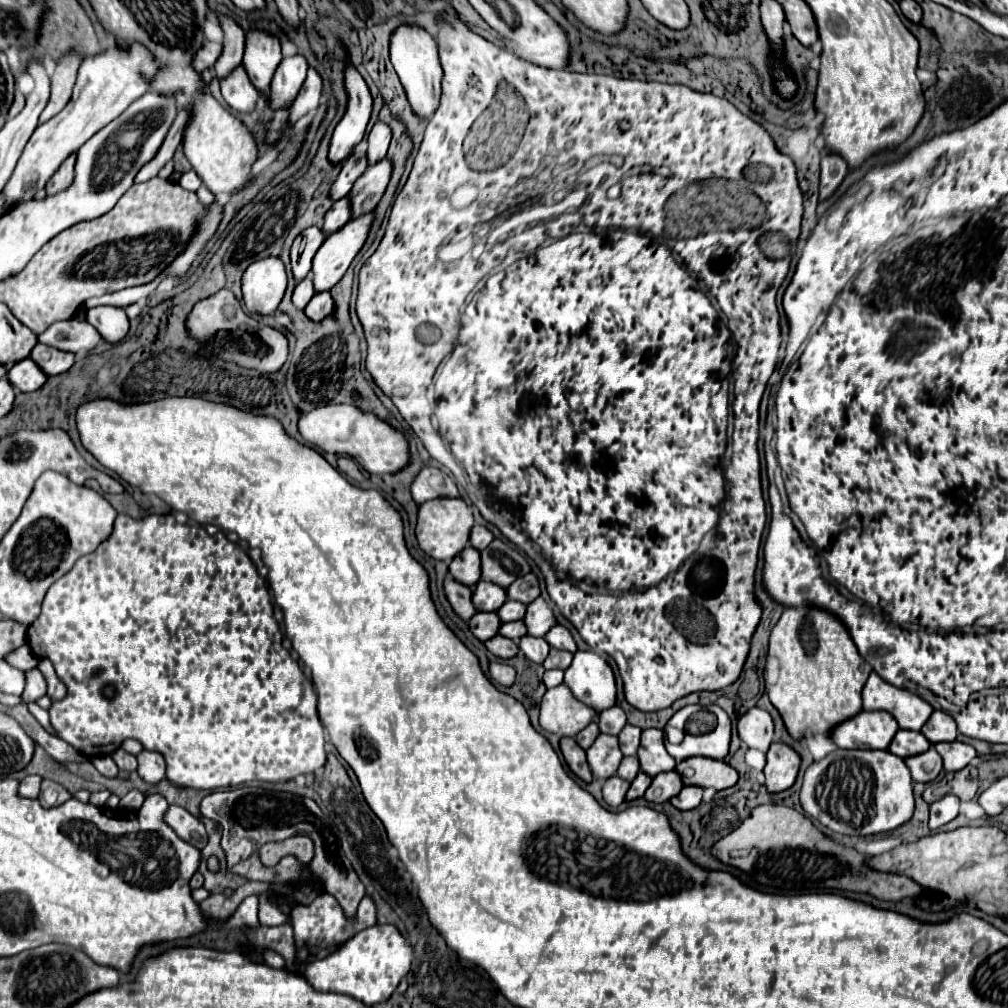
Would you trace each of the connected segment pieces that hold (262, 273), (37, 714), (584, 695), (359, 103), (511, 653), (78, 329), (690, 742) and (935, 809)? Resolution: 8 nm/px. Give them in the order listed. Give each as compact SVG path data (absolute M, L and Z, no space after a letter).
M279 257L251 263L243 273L243 301L249 313L273 315L287 289L285 265Z
M27 703L27 709L29 709L29 713L51 733L51 735L55 735L55 729L51 727L51 723L49 723L49 711L45 711L45 709L41 709L37 703Z
M577 651L573 657L571 667L565 671L565 685L573 691L573 695L583 701L585 705L593 709L609 709L617 701L617 683L615 683L615 673L611 665L597 653L593 651Z
M347 65L345 71L345 87L349 93L349 105L347 113L343 115L341 123L335 127L335 133L331 137L329 145L329 161L333 165L345 161L353 147L361 143L365 135L365 127L371 117L371 93L363 81L363 77L357 73L353 65Z
M495 635L485 645L493 655L497 655L501 659L509 659L509 657L515 657L519 653L519 645L513 639L507 639L503 635Z
M67 319L57 321L45 333L39 335L39 341L51 345L55 349L71 351L71 353L89 353L101 341L99 331L81 319Z
M687 705L679 709L669 723L671 727L681 727L685 731L685 741L681 745L667 743L667 753L679 763L687 757L709 757L709 759L725 759L729 753L729 741L731 741L731 717L719 707L719 705Z
M945 795L943 799L931 803L931 817L929 817L929 827L931 831L943 827L945 823L953 821L959 815L959 799L955 795Z

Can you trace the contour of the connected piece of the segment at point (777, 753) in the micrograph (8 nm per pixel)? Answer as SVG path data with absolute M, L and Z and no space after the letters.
M771 743L767 751L767 765L765 773L765 787L769 793L779 793L789 789L799 771L799 755L785 743Z

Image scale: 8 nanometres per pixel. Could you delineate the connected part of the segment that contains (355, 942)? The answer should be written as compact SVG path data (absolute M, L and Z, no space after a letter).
M373 925L359 931L343 949L331 953L331 957L313 961L305 967L307 981L323 993L343 993L351 995L365 1005L377 1005L391 997L399 981L407 975L411 967L411 945L396 930L394 925Z

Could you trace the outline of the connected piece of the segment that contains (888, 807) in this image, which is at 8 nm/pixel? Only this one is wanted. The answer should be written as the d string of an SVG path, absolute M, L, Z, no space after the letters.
M837 749L807 767L801 787L803 811L841 835L877 835L907 823L915 811L913 779L901 757L873 749Z

